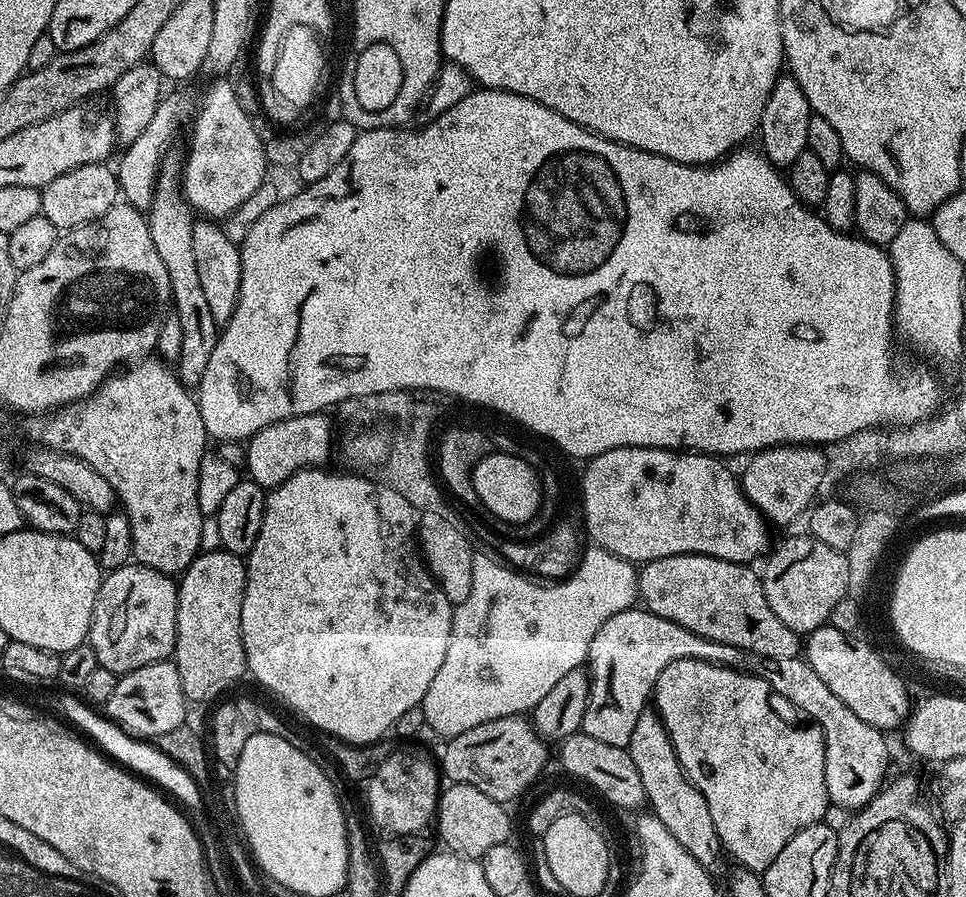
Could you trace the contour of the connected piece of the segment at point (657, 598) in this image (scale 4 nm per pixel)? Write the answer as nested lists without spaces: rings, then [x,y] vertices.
[[[667,556],[649,560],[641,567],[638,592],[650,612],[702,638],[775,660],[800,656],[801,637],[770,610],[764,597],[764,581],[754,569],[713,556]]]

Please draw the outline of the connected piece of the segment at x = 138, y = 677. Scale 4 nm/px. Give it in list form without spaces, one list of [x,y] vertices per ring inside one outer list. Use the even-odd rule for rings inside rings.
[[[160,660],[157,664],[123,673],[117,679],[114,694],[110,694],[106,705],[106,716],[135,737],[155,738],[185,723],[184,707],[184,691],[175,663]]]

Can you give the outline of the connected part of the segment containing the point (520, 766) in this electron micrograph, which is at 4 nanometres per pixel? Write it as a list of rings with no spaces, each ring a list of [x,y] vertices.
[[[524,714],[474,726],[463,734],[451,737],[445,744],[440,763],[443,775],[447,775],[451,783],[473,785],[487,797],[503,804],[522,795],[548,764],[549,745],[544,737],[536,733],[531,719]]]

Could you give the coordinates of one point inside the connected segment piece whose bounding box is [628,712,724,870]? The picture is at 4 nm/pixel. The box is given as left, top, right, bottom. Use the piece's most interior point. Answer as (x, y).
(682, 808)

